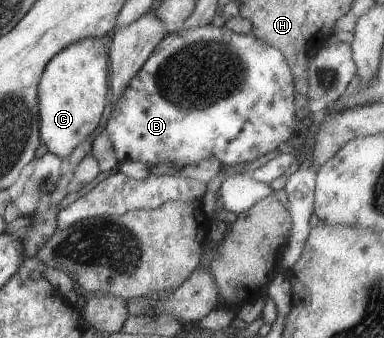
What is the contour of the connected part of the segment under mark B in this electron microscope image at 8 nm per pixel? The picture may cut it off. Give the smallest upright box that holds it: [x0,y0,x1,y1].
[104,24,302,167]

